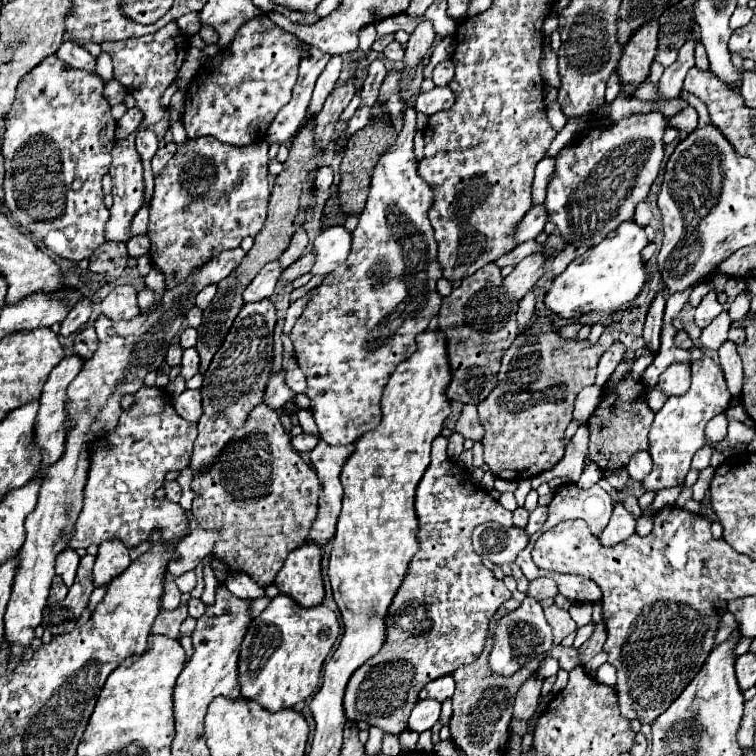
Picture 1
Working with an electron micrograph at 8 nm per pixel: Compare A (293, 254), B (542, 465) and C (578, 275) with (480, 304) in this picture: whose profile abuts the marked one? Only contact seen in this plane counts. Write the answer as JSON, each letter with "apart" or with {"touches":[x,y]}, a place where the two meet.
{"A":"apart","B":{"touches":[499,368]},"C":"apart"}

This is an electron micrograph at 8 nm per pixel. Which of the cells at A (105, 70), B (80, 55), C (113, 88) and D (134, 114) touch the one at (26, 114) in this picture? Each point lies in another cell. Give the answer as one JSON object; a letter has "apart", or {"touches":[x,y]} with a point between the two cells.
{"A":{"touches":[100,76]},"B":{"touches":[73,66]},"C":{"touches":[105,96]},"D":{"touches":[115,130]}}

